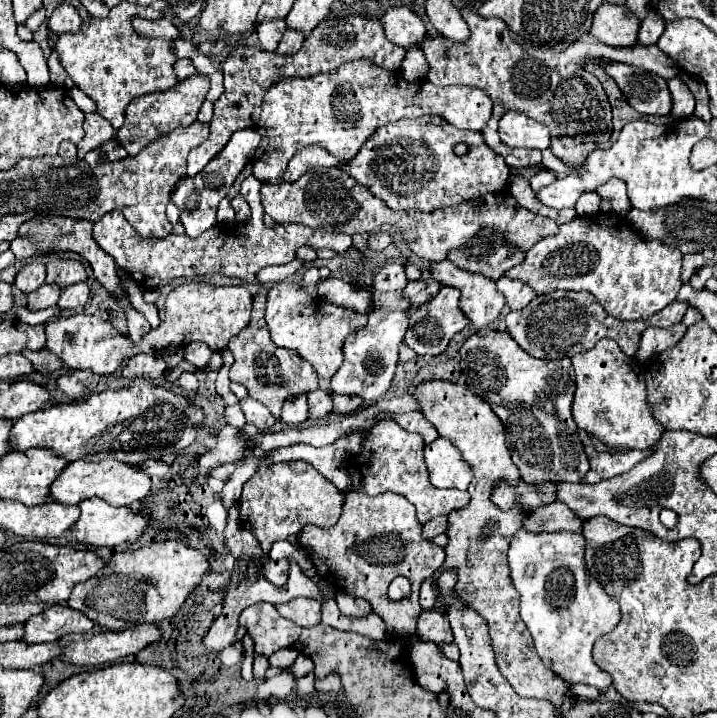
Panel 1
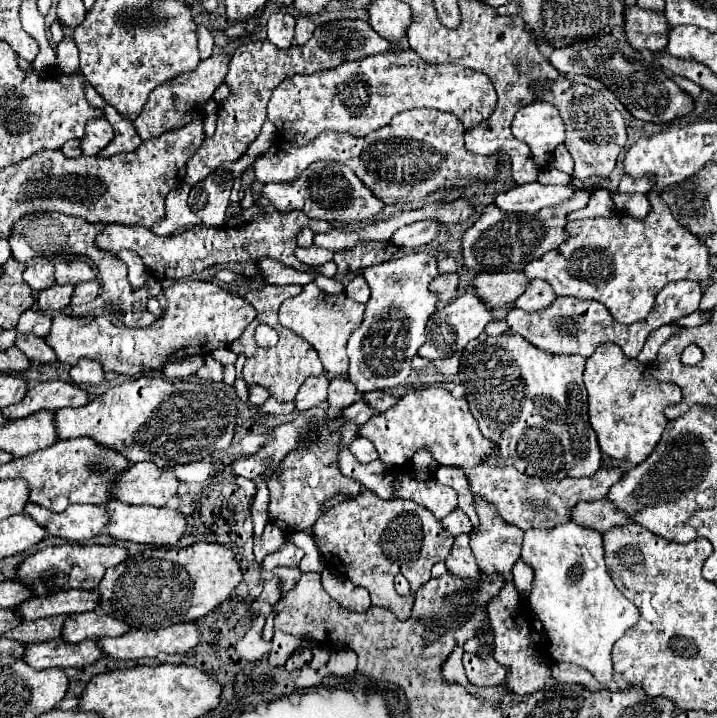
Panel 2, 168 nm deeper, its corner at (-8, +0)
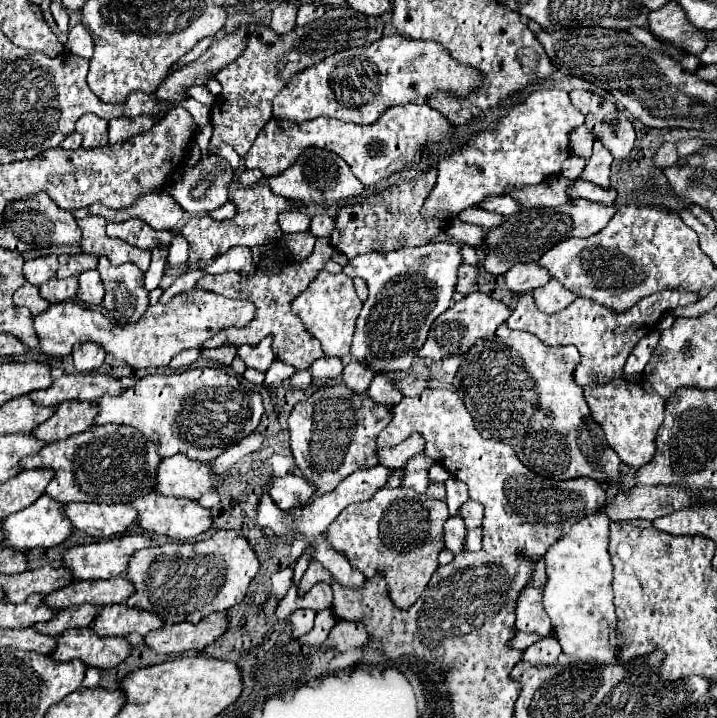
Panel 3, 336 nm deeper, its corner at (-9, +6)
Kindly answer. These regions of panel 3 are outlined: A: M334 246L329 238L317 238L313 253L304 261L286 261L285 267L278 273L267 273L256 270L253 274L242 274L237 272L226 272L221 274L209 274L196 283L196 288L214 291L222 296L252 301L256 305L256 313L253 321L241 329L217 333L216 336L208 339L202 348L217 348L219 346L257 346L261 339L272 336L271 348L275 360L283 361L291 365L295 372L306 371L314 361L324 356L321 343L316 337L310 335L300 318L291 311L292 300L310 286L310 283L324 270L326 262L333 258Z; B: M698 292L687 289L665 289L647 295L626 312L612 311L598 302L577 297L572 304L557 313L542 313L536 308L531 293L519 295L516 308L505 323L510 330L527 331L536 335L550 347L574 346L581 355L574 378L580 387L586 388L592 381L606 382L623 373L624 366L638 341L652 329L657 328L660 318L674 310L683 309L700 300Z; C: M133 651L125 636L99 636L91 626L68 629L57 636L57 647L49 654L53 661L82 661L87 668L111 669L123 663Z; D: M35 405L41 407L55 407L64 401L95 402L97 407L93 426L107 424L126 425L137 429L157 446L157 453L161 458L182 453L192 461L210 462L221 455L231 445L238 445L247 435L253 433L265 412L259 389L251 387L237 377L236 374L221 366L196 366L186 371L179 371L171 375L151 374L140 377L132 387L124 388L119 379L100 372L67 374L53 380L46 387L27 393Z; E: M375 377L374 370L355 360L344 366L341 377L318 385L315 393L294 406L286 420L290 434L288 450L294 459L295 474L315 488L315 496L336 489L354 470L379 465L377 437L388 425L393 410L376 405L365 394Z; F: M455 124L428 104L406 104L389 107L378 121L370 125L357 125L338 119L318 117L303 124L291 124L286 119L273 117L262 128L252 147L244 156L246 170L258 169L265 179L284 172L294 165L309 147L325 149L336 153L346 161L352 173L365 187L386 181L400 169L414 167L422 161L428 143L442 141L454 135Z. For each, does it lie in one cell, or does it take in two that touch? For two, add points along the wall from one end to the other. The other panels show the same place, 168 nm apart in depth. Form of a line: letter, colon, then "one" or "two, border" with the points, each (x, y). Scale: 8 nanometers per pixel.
A: one
B: one
C: one
D: two, border (125, 388), (117, 394), (98, 397), (94, 401)
E: two, border (341, 377), (341, 380), (350, 389), (364, 393)
F: one

